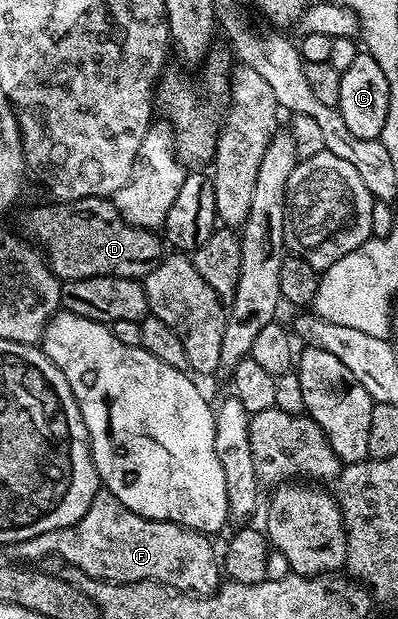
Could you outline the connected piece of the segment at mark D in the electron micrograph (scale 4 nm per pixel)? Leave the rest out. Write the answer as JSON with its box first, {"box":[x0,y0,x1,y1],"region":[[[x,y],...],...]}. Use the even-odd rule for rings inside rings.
{"box":[23,197,165,282],"region":[[[86,197],[73,202],[56,200],[51,204],[55,205],[39,205],[36,209],[29,210],[23,217],[23,225],[27,228],[25,230],[26,236],[43,250],[47,264],[51,266],[51,270],[54,271],[60,282],[89,279],[90,277],[142,279],[163,262],[165,245],[160,234],[150,229],[138,229],[135,225],[129,224],[115,210],[114,204],[108,198]]]}

